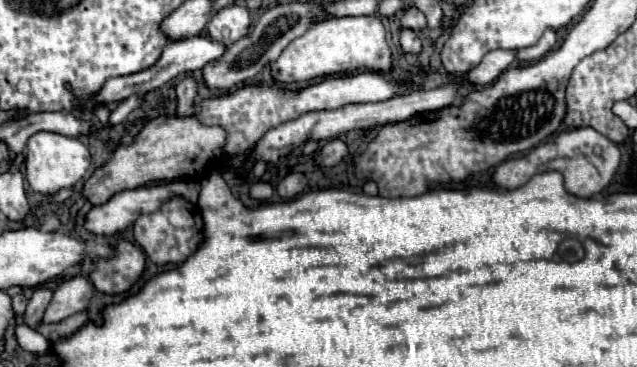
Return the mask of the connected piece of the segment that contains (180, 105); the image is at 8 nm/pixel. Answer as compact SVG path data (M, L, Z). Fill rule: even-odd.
M186 77L176 85L176 113L174 113L176 117L190 117L192 115L196 89L198 89L198 81L194 81L192 77Z

